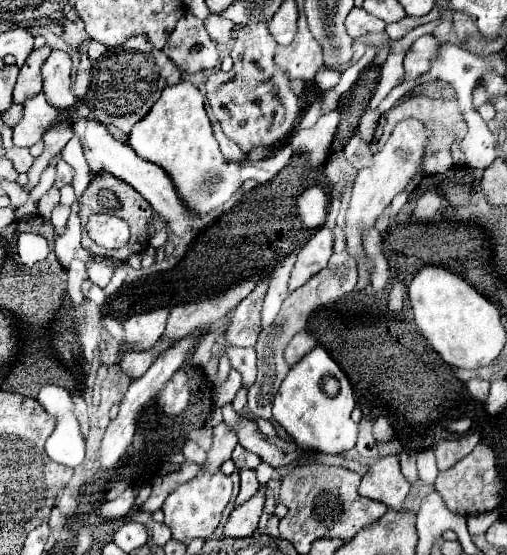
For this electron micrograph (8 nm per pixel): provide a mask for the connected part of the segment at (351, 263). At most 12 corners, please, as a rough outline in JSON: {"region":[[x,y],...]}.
{"region":[[357,260],[329,266],[291,292],[257,340],[257,380],[245,414],[273,420],[273,398],[289,372],[283,358],[309,314],[353,292]]}

